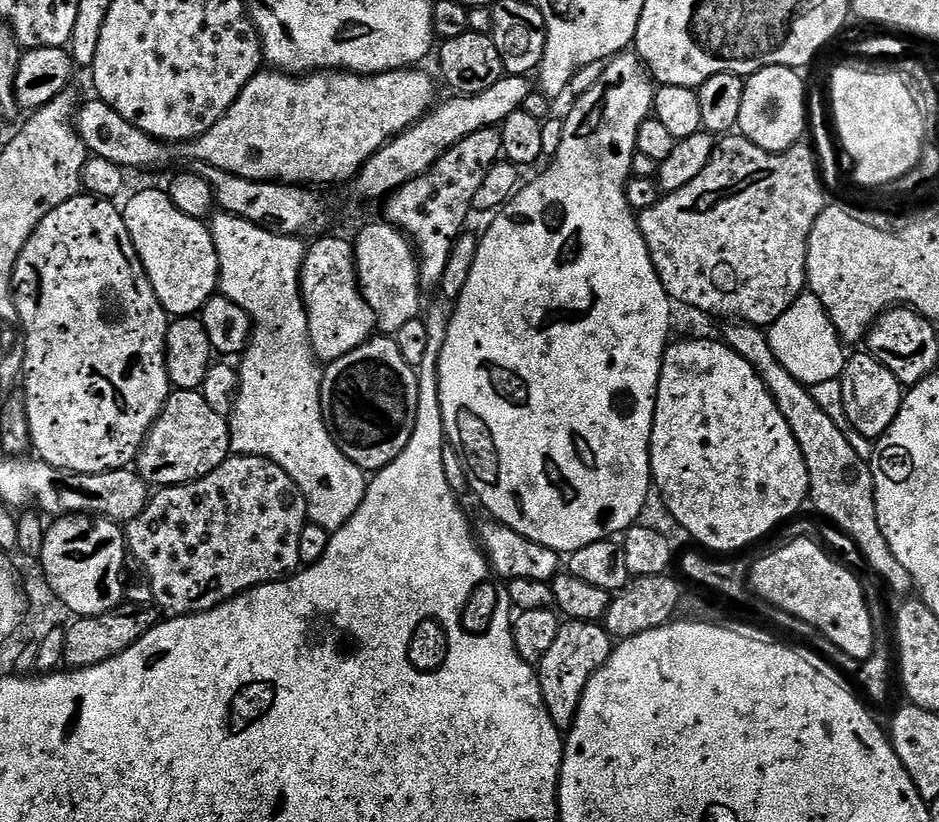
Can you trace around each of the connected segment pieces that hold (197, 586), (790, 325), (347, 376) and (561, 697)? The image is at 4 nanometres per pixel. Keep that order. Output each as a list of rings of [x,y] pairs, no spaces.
[[[232,454],[222,462],[222,466],[218,466],[218,470],[206,474],[206,478],[195,480],[189,484],[176,484],[172,488],[159,489],[149,499],[146,510],[142,510],[142,514],[138,514],[138,518],[134,518],[126,526],[126,548],[131,559],[133,556],[144,567],[144,572],[148,575],[152,596],[156,599],[155,607],[161,613],[163,613],[162,611],[168,612],[164,614],[169,617],[191,616],[193,612],[208,612],[211,608],[216,608],[220,604],[226,603],[227,600],[233,600],[238,594],[248,592],[260,584],[271,584],[274,580],[282,580],[293,575],[301,567],[298,544],[301,541],[304,525],[307,523],[309,523],[309,519],[306,498],[302,494],[302,490],[298,490],[294,478],[290,478],[290,474],[286,474],[286,470],[282,470],[282,466],[270,462],[265,456]]]
[[[807,290],[800,293],[795,300],[767,329],[770,350],[774,358],[798,382],[809,386],[828,384],[839,381],[846,363],[846,348],[840,335],[834,330],[834,322],[826,314],[822,302],[812,292]]]
[[[376,334],[367,340],[358,350],[350,350],[342,358],[331,361],[324,368],[322,378],[322,414],[328,432],[334,438],[338,450],[350,458],[365,473],[375,474],[384,468],[402,450],[406,450],[406,442],[410,442],[410,434],[414,434],[414,418],[418,414],[418,378],[417,369],[411,368],[402,358],[395,339],[388,334]]]
[[[581,620],[561,623],[558,638],[554,638],[550,650],[546,650],[546,654],[540,659],[538,675],[546,710],[550,710],[550,718],[562,734],[568,733],[574,726],[582,694],[593,674],[610,658],[613,647],[613,637],[603,623]]]

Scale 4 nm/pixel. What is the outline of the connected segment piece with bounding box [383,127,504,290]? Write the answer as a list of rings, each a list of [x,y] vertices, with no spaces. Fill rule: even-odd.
[[[499,127],[483,128],[470,134],[470,138],[462,138],[462,142],[458,142],[450,150],[446,150],[446,154],[429,172],[406,182],[406,186],[402,186],[397,192],[387,197],[386,203],[383,205],[383,207],[385,206],[383,219],[393,227],[399,228],[412,241],[420,262],[421,289],[439,289],[442,274],[446,274],[446,262],[450,262],[450,254],[454,250],[456,240],[465,231],[464,223],[467,222],[468,215],[473,215],[474,194],[478,194],[482,181],[486,179],[486,174],[490,174],[493,166],[500,163],[503,154],[502,134]]]

